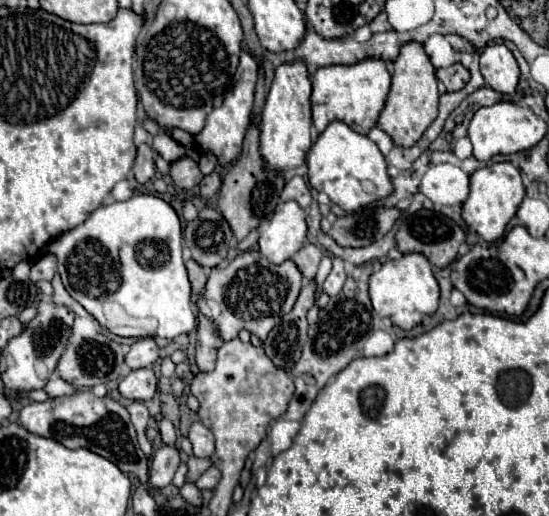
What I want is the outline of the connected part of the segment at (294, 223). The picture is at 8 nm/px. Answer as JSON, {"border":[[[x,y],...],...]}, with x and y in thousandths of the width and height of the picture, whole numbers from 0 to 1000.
{"border":[[[508,391],[505,407],[472,446],[472,488],[497,512],[526,504],[559,461],[556,407],[541,391]]]}

